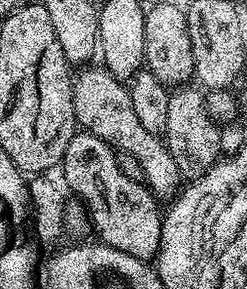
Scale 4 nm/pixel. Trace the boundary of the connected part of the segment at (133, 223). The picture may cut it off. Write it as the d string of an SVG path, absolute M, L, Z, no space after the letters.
M85 130L77 131L75 136L70 138L70 146L66 146L66 154L62 161L64 168L63 183L76 191L75 196L87 211L87 219L90 224L96 227L96 232L101 241L110 246L114 246L123 252L129 252L134 258L139 260L155 261L156 251L160 248L160 221L162 219L162 208L157 197L153 195L146 183L126 178L119 165L117 150L102 138L96 137L94 133Z

